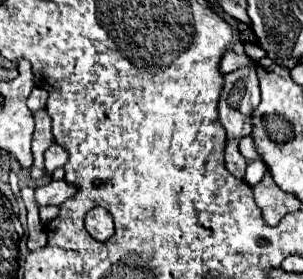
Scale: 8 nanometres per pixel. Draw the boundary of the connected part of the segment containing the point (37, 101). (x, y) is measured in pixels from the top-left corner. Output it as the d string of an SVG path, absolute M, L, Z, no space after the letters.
M34 87L34 89L32 89L32 95L30 95L27 100L28 109L30 109L30 111L40 111L40 109L45 109L47 99L48 93L46 93L45 89Z

